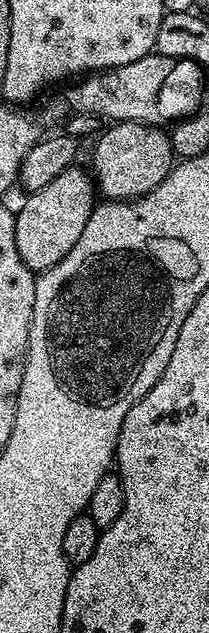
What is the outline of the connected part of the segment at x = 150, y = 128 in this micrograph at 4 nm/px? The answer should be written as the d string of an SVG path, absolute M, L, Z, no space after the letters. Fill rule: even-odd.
M114 121L107 127L110 128L97 136L99 139L94 147L94 171L92 170L92 179L101 198L106 201L125 201L137 199L156 189L156 185L168 177L176 162L169 134L161 126L149 123Z

